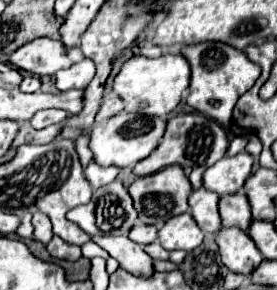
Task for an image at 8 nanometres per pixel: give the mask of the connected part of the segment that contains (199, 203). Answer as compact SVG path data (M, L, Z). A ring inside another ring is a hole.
M206 188L194 190L192 196L188 198L190 214L196 220L196 224L200 226L200 230L216 234L222 228L220 216L218 216L218 200L220 200L220 196Z

